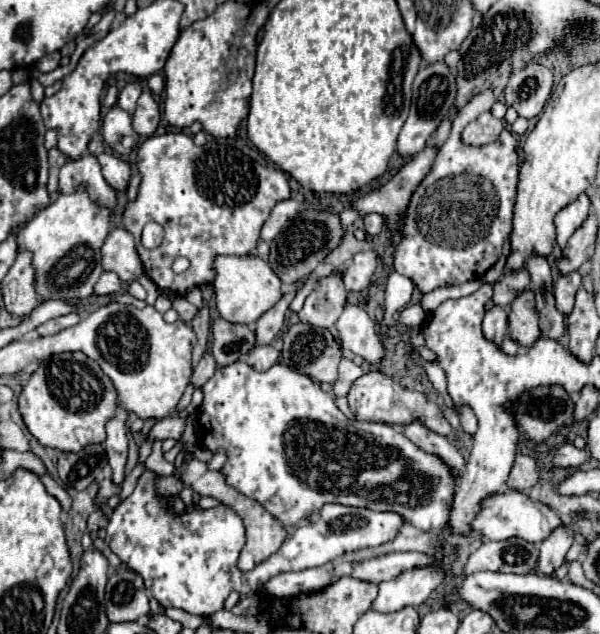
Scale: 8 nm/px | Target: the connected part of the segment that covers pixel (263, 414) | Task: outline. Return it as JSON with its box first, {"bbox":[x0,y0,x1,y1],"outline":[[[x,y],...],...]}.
{"bbox":[196,361,456,533],"outline":[[[238,361],[238,363],[226,365],[226,367],[218,367],[216,373],[204,383],[202,393],[204,393],[204,401],[200,405],[200,411],[196,413],[198,415],[198,445],[212,451],[212,453],[216,453],[218,449],[224,449],[226,457],[228,457],[224,467],[222,467],[226,483],[230,487],[238,489],[242,495],[258,501],[274,519],[278,519],[282,523],[282,527],[288,533],[292,533],[298,527],[300,521],[306,521],[310,515],[318,515],[320,509],[328,503],[368,507],[372,511],[396,511],[404,517],[406,523],[410,523],[418,529],[424,529],[424,531],[432,531],[432,529],[444,531],[446,529],[448,511],[450,511],[450,505],[452,505],[452,499],[454,499],[454,487],[456,487],[456,481],[452,479],[446,463],[442,463],[442,459],[438,459],[436,455],[430,455],[430,453],[422,451],[420,447],[416,447],[410,439],[406,439],[406,435],[400,429],[396,429],[392,425],[368,423],[368,421],[348,421],[348,417],[336,407],[334,395],[322,391],[322,387],[316,381],[312,381],[310,377],[294,371],[288,365],[280,365],[280,363],[272,365],[268,371],[254,371],[244,361]]]}

